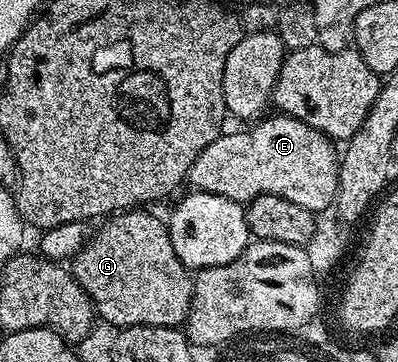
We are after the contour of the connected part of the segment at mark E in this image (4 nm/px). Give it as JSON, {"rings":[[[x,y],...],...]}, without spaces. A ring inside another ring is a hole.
{"rings":[[[281,113],[275,116],[267,116],[247,126],[250,127],[247,131],[219,135],[208,149],[204,149],[204,153],[200,153],[200,157],[196,157],[188,176],[189,186],[195,191],[228,197],[243,205],[251,203],[256,196],[274,195],[315,213],[331,208],[337,200],[340,169],[340,155],[336,153],[335,142],[306,122]]]}

